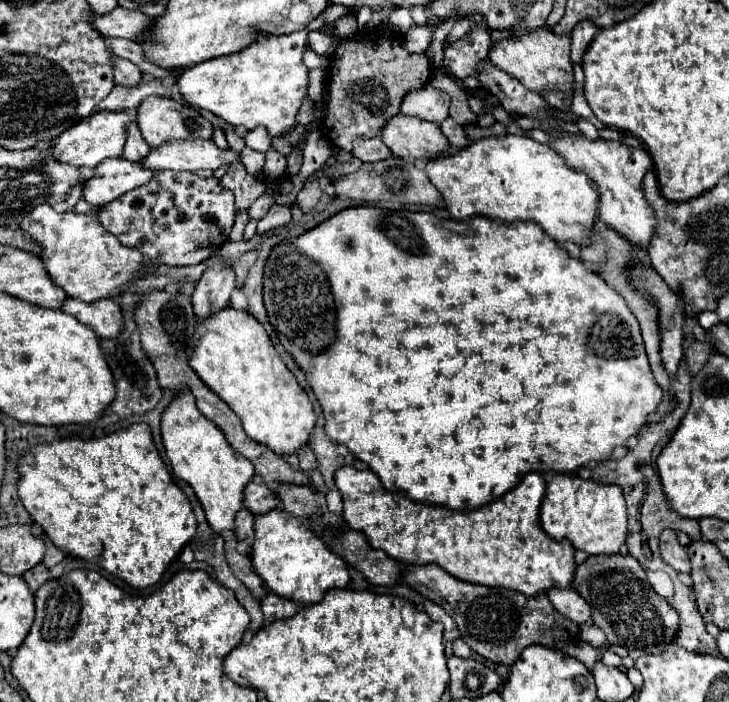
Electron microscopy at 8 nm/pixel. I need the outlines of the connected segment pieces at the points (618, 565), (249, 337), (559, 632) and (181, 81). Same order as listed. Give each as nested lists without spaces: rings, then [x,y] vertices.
[[[588,556],[576,568],[572,588],[590,604],[592,620],[606,634],[608,644],[626,646],[634,660],[642,654],[660,654],[676,634],[676,610],[654,592],[646,570],[630,556]]]
[[[228,306],[198,320],[196,332],[204,338],[194,338],[188,364],[240,418],[248,438],[266,444],[280,456],[298,452],[310,438],[316,414],[308,394],[298,386],[294,374],[276,354],[262,324],[246,310],[234,310]]]
[[[436,564],[408,566],[404,570],[402,582],[414,588],[416,584],[422,584],[428,590],[432,590],[442,600],[446,612],[458,624],[462,640],[474,652],[492,662],[514,664],[516,658],[522,654],[522,650],[532,644],[554,646],[558,640],[578,642],[578,624],[570,622],[558,610],[554,610],[546,594],[536,594],[536,598],[528,598],[514,590],[476,586],[450,576]]]
[[[328,6],[318,18],[312,20],[306,30],[272,36],[256,32],[256,38],[250,46],[236,54],[220,56],[202,64],[196,64],[180,74],[176,80],[182,98],[196,108],[208,110],[232,126],[246,126],[254,130],[256,126],[268,128],[270,134],[278,136],[286,128],[294,126],[296,112],[308,88],[308,68],[302,64],[302,54],[306,50],[306,36],[311,30],[321,30],[332,25],[338,18],[352,14],[356,8],[348,6]]]

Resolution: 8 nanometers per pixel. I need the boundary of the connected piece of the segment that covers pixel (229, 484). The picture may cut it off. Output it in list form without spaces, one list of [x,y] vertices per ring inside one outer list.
[[[176,394],[176,398],[162,412],[160,432],[174,476],[194,490],[204,508],[208,524],[218,534],[222,534],[222,530],[232,530],[234,514],[242,508],[242,490],[254,476],[252,462],[238,456],[232,446],[228,446],[224,434],[220,434],[220,428],[214,422],[208,422],[208,418],[196,410],[192,394]]]

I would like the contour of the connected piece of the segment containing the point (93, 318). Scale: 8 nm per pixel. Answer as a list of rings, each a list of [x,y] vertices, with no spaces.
[[[102,298],[96,302],[82,302],[82,300],[64,300],[62,312],[72,314],[82,324],[90,326],[100,338],[116,338],[122,328],[122,314],[114,300]]]

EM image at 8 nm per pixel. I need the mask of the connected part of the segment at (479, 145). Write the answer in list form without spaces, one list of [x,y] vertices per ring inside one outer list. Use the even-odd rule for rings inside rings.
[[[488,136],[472,142],[464,150],[456,150],[454,154],[446,154],[440,158],[434,158],[426,164],[426,174],[430,182],[436,186],[436,190],[442,194],[442,200],[446,204],[446,210],[454,220],[468,220],[476,214],[502,220],[502,222],[514,222],[514,220],[532,220],[538,226],[544,228],[544,232],[560,242],[576,242],[582,244],[582,240],[590,234],[592,224],[596,222],[596,208],[598,208],[598,192],[588,182],[588,176],[584,172],[576,172],[564,164],[564,160],[550,148],[536,140],[524,138],[524,136]]]

